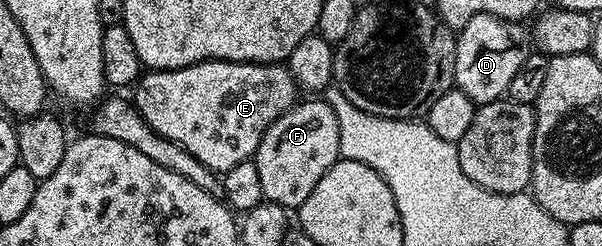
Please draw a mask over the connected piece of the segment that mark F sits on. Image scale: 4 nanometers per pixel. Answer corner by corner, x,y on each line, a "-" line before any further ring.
323,98
309,99
312,99
309,103
297,102
268,126
254,156
265,200
285,209
299,209
302,201
310,197
310,189
314,189
314,185
318,185
318,181
322,181
324,174
341,158
338,117
334,109
330,109

